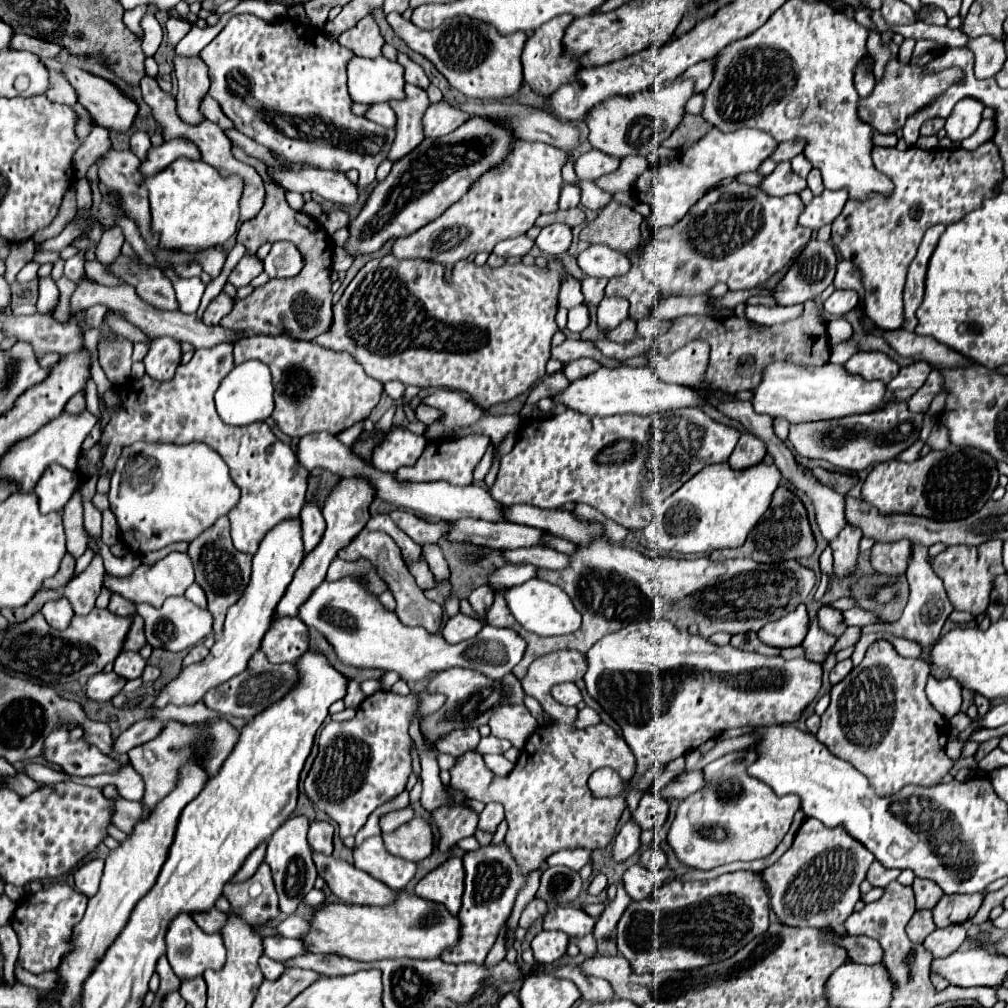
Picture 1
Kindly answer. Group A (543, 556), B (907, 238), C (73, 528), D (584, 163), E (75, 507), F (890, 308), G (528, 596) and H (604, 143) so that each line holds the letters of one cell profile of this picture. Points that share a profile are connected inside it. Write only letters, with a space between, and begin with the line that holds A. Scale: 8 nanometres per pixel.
A
B F
C E
D
G
H

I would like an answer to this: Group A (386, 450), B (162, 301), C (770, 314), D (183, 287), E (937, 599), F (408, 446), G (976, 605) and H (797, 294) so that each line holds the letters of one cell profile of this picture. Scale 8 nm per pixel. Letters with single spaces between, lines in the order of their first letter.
A F
B
C
D
E
G
H

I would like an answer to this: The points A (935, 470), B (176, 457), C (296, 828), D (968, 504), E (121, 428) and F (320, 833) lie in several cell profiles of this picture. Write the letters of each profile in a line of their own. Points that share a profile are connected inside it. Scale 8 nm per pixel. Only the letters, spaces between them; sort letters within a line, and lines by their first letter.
A D
B
C
E
F

